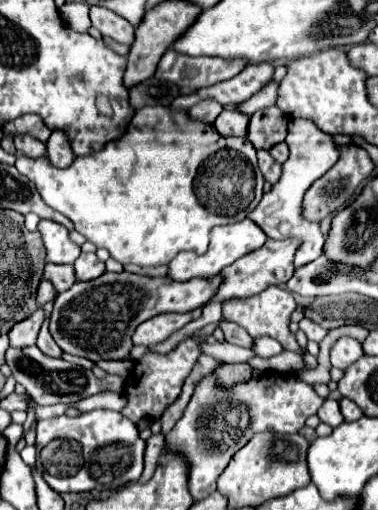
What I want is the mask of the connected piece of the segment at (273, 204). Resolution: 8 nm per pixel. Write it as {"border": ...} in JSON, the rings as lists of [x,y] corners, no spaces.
{"border":[[[290,119],[286,143],[290,147],[290,157],[282,163],[282,175],[278,183],[274,183],[268,193],[264,193],[258,207],[248,217],[270,239],[300,239],[300,247],[294,257],[296,267],[300,267],[320,257],[324,245],[324,233],[320,225],[304,219],[304,207],[302,207],[304,193],[318,177],[322,177],[338,161],[338,151],[332,137],[320,131],[310,119]]]}

